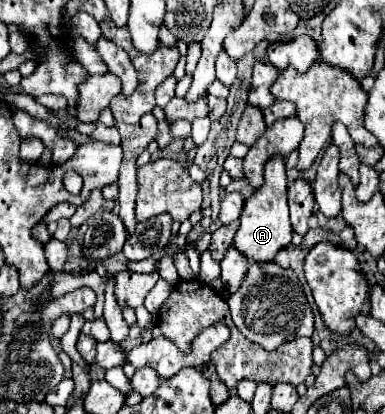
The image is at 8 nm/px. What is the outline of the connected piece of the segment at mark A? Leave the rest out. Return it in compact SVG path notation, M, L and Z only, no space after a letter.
M277 156L265 164L265 182L255 194L245 200L245 208L241 214L241 226L235 234L233 246L247 258L257 264L273 262L275 254L291 244L293 228L289 222L289 206L287 206L287 176L285 162Z

